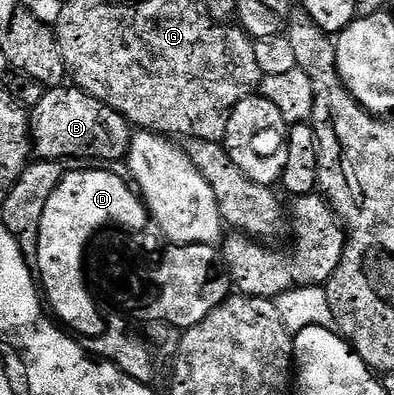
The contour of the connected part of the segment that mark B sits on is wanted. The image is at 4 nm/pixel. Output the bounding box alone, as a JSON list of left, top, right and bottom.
[29,87,132,162]

